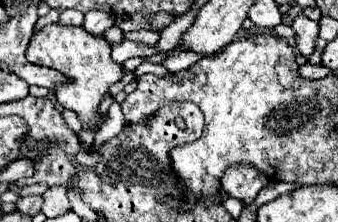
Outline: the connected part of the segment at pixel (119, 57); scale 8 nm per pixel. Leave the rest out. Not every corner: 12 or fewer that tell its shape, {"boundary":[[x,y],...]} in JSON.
{"boundary":[[123,40],[113,46],[113,60],[123,64],[133,56],[151,58],[155,46]]}

